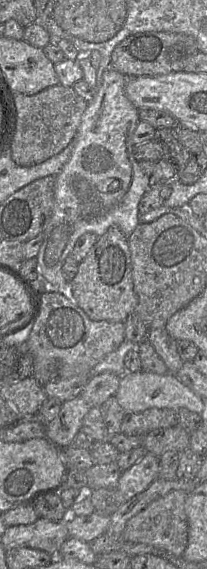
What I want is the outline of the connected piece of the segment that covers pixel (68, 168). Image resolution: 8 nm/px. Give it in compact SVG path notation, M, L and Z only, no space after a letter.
M112 68L103 72L102 82L81 116L71 156L56 175L53 209L36 257L40 279L53 290L68 292L62 267L80 236L92 233L100 237L115 226L129 237L140 223L139 202L149 187L133 155L132 135L140 120L138 109L125 93L128 78Z

